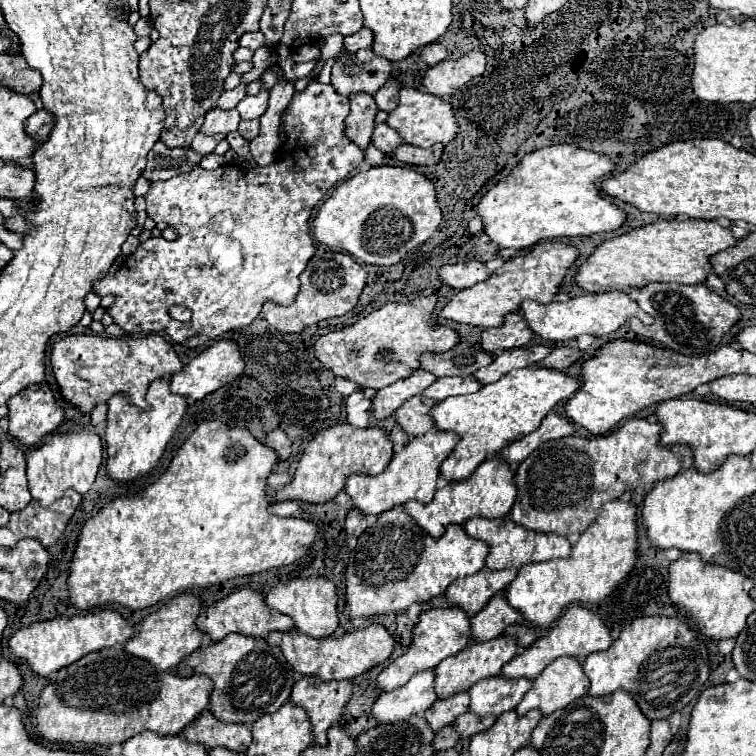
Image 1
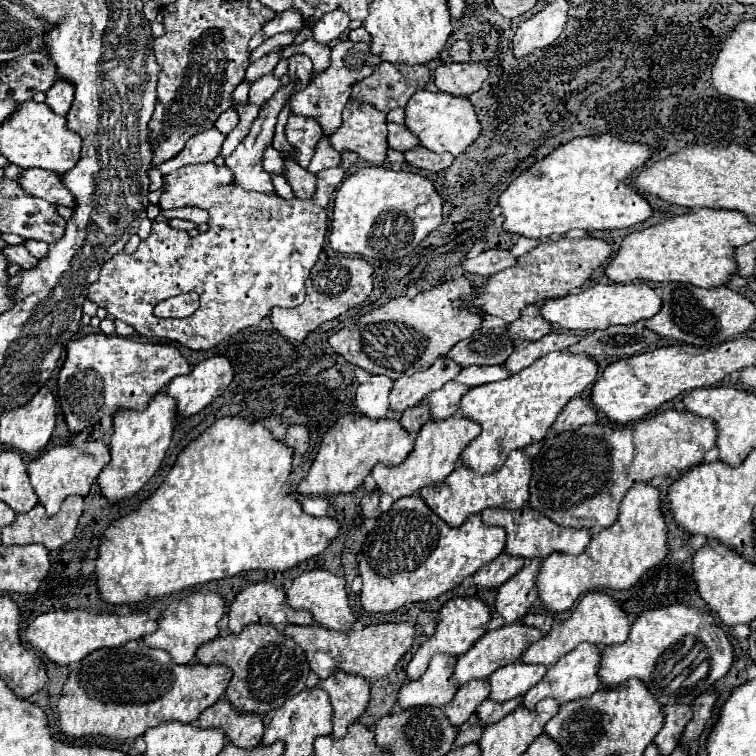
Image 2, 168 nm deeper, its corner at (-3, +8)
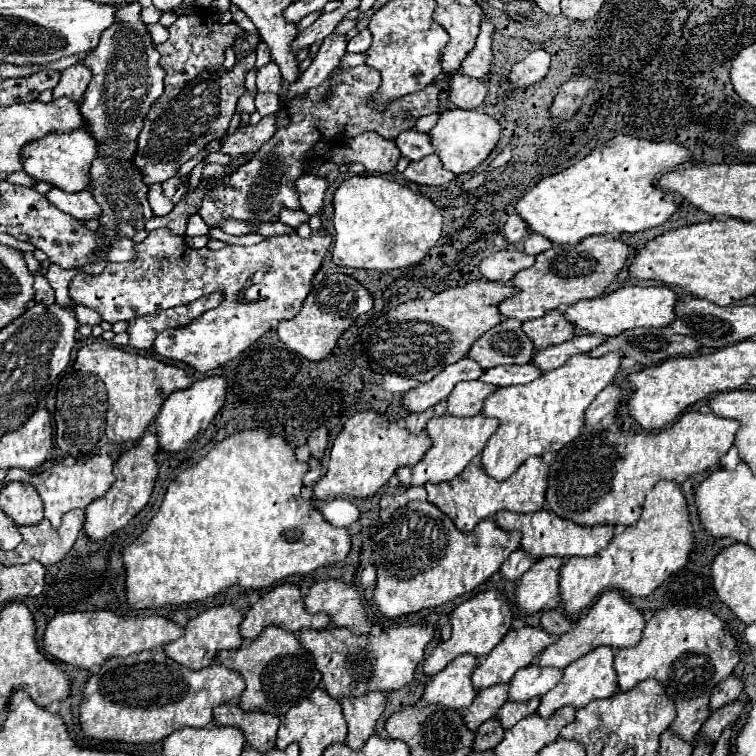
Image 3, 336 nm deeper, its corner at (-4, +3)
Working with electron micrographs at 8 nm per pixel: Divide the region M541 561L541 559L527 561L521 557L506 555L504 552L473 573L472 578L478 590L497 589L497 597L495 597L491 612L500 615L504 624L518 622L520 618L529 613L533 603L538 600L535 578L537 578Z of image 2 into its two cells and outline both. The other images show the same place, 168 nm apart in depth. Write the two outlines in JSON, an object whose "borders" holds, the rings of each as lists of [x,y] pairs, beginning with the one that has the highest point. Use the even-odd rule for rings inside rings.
{"borders":[[[[501,553],[496,559],[486,563],[473,573],[474,584],[478,590],[498,589],[510,577],[518,573],[525,566],[527,560]]],[[[541,559],[528,560],[518,573],[510,577],[501,587],[498,587],[496,593],[497,597],[495,597],[495,604],[491,612],[500,615],[503,618],[504,624],[509,625],[518,622],[520,618],[523,618],[524,615],[529,613],[533,603],[538,600],[535,578],[537,578],[541,561]]]]}

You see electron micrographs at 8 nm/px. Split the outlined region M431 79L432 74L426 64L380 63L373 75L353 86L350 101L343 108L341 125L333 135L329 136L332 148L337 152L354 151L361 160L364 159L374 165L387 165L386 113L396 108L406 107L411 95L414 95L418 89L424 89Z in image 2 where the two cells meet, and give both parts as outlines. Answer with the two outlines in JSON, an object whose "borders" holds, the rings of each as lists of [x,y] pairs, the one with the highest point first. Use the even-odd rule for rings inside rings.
{"borders":[[[[388,62],[380,63],[373,75],[355,83],[351,98],[369,103],[376,110],[387,113],[406,107],[411,95],[424,89],[432,79],[426,64],[407,65]]],[[[350,98],[344,105],[342,112],[342,122],[339,129],[329,136],[330,145],[337,152],[354,151],[355,154],[364,161],[374,165],[387,165],[387,130],[388,120],[386,114],[376,110],[375,106],[369,103],[358,102]]]]}

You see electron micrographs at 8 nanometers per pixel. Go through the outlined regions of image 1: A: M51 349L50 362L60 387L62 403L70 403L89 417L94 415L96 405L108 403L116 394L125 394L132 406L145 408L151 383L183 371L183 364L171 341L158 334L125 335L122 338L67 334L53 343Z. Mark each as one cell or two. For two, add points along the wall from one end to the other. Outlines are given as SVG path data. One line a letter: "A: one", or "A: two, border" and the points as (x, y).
A: one

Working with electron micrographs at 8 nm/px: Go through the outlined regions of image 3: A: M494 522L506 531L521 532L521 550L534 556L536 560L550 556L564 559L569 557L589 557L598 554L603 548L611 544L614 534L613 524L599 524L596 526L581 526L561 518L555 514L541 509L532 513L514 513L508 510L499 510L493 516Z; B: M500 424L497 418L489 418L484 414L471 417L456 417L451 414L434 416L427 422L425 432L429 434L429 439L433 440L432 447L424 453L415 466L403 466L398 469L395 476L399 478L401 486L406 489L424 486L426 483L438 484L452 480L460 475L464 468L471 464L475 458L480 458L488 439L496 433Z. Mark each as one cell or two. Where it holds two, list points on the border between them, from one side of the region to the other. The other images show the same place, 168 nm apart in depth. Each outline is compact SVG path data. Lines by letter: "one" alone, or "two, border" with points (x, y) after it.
A: one
B: one

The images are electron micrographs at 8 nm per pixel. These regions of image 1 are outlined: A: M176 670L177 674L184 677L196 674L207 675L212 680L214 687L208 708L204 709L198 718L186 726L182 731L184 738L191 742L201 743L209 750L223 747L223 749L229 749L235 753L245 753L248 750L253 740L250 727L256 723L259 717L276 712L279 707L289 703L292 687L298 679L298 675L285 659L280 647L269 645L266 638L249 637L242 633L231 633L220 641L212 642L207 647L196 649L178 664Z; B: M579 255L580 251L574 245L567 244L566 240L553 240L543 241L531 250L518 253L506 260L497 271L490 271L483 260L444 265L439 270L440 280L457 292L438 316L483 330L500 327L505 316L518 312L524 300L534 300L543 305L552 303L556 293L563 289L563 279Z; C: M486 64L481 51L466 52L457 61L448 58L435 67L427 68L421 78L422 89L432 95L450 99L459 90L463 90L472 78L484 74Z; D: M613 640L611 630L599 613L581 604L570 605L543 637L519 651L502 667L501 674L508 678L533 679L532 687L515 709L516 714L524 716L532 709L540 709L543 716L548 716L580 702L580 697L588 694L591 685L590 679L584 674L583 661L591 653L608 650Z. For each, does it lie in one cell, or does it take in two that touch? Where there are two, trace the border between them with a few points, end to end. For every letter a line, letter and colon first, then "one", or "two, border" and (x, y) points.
A: two, border (209, 707), (209, 710), (220, 720), (241, 722), (249, 727)
B: two, border (493, 272), (484, 280), (457, 292)
C: one
D: two, border (582, 662), (576, 656), (559, 656), (533, 680)

